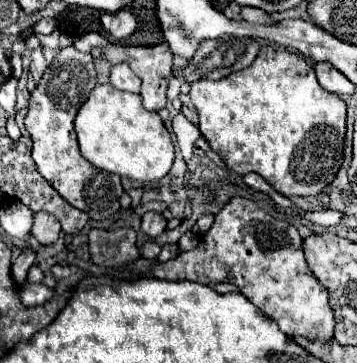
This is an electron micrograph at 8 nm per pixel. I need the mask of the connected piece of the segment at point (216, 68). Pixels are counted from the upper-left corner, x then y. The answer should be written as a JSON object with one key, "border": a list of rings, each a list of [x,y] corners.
{"border":[[[222,36],[222,38],[216,38],[216,40],[210,40],[210,42],[204,42],[200,46],[200,50],[194,54],[194,62],[190,66],[184,64],[182,68],[182,80],[176,72],[172,72],[170,76],[170,88],[167,90],[167,100],[172,102],[174,98],[180,96],[180,84],[182,82],[196,82],[200,78],[208,78],[208,80],[220,80],[232,72],[238,72],[238,70],[244,70],[248,68],[248,64],[256,58],[260,50],[260,44],[258,40],[254,38],[240,38],[240,36]]]}

